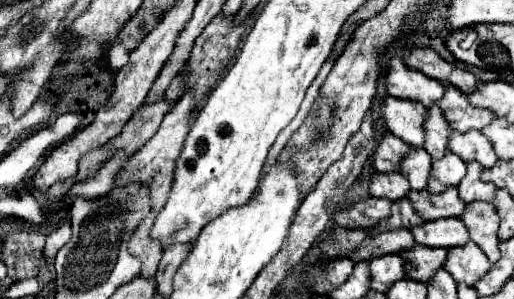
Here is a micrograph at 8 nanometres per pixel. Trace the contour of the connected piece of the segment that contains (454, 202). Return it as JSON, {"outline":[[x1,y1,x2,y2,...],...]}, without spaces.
{"outline":[[450,186,442,194,430,194,428,190,420,190,420,192,410,190,408,200,412,202,414,210,424,220,430,220,430,222,440,220,440,218,450,218,450,216,460,218,460,214,464,214,464,210,468,208,468,204,462,202,454,186]]}

